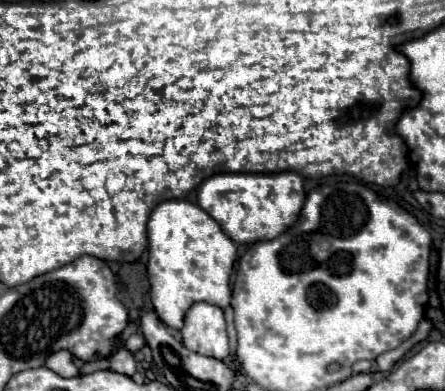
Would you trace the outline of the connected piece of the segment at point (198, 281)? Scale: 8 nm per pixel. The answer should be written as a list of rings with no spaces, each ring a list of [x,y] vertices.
[[[167,200],[159,204],[147,222],[151,302],[157,316],[169,328],[181,328],[187,308],[195,302],[209,302],[227,308],[231,300],[231,272],[237,258],[235,242],[197,204]]]

